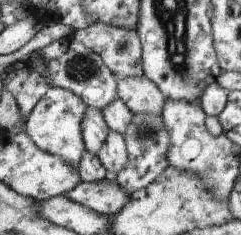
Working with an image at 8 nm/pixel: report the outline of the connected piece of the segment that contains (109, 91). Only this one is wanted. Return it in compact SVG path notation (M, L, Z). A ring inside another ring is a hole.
M73 36L67 40L61 39L50 42L47 46L28 56L31 59L36 57L44 63L49 86L73 91L79 98L83 99L87 107L94 106L102 110L119 97L119 79L117 79L117 76L105 64L100 54L85 46L85 43L78 41Z

